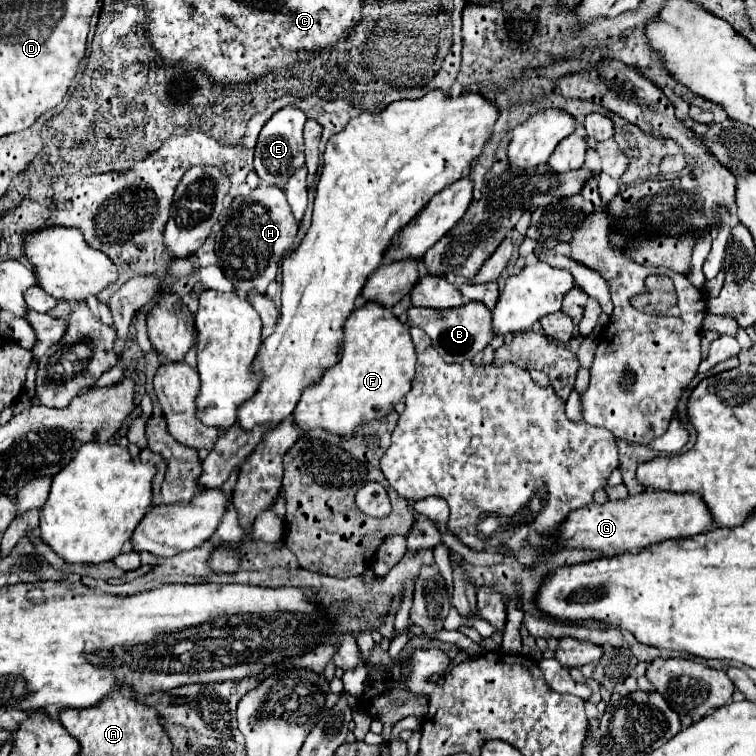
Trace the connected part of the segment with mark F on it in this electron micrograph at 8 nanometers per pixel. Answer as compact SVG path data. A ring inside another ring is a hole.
M365 302L353 310L345 324L345 344L339 364L323 372L321 382L307 386L295 408L293 422L301 430L321 426L323 430L339 436L351 434L361 422L383 418L393 412L395 404L411 390L415 376L415 346L409 334L409 326L377 302Z

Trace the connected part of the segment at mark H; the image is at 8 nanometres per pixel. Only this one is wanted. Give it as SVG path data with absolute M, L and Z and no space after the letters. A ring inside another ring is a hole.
M257 186L247 196L237 196L219 220L219 232L215 236L215 254L219 260L219 268L231 280L235 290L239 292L257 290L265 294L267 284L277 278L279 264L291 250L295 236L297 236L297 222L295 222L295 216L291 214L291 208L287 206L283 188L281 186Z

